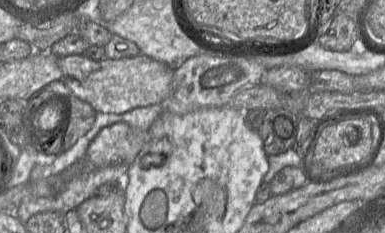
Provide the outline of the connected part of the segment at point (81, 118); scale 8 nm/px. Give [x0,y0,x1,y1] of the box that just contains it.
[43,80,97,151]

